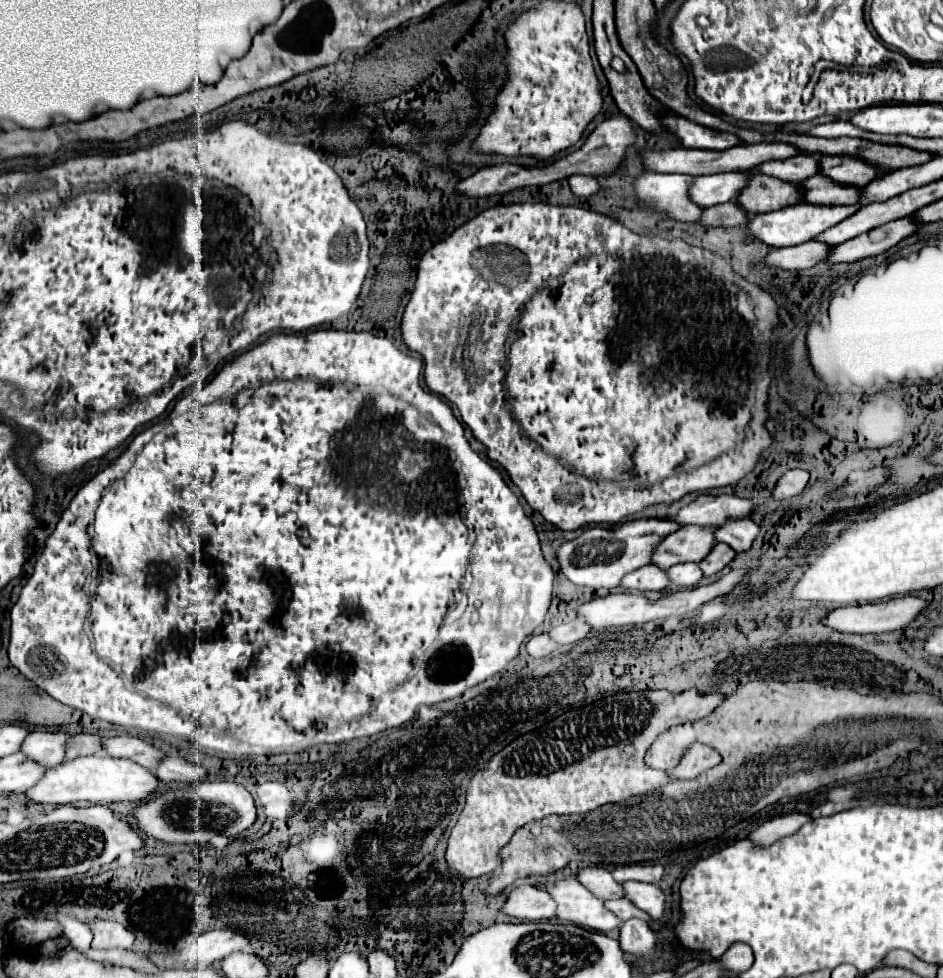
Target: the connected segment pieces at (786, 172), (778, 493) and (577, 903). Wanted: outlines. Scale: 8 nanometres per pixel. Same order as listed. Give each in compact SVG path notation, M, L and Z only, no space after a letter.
M797 155L797 157L785 159L785 161L769 161L765 165L759 165L757 171L765 173L765 175L773 175L783 181L801 183L819 173L819 161L811 155L805 155L805 157Z
M791 469L791 471L787 471L787 473L777 481L777 485L775 485L771 497L777 499L777 501L795 497L795 495L799 495L799 493L805 489L807 481L809 481L809 473L807 473L807 471L803 471L803 469Z
M561 879L561 881L545 881L537 883L537 889L547 891L553 901L557 903L555 919L563 923L575 923L585 929L593 931L611 931L615 927L621 927L621 921L613 917L613 913L607 913L603 907L603 901L597 901L593 893L589 893L577 879Z

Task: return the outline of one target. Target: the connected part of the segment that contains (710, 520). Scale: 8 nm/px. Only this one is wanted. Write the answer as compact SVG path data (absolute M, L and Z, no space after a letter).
M699 495L691 505L683 507L673 521L681 521L681 525L721 525L729 519L743 519L753 513L753 503L735 495Z

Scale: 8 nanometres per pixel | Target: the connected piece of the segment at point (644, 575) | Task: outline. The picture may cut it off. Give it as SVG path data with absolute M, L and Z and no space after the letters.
M647 565L643 569L637 569L629 575L625 575L621 581L621 587L631 589L631 591L633 589L637 589L637 591L649 591L649 589L661 591L661 589L669 587L669 577L667 577L667 571L663 571L661 567Z

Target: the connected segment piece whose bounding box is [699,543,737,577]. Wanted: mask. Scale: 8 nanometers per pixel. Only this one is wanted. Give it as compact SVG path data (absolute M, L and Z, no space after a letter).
M717 543L717 545L713 547L713 553L709 553L709 557L705 557L705 561L699 563L699 567L701 567L701 571L709 577L709 575L715 575L715 573L723 571L723 569L735 559L735 555L737 555L737 553L735 553L729 545Z

